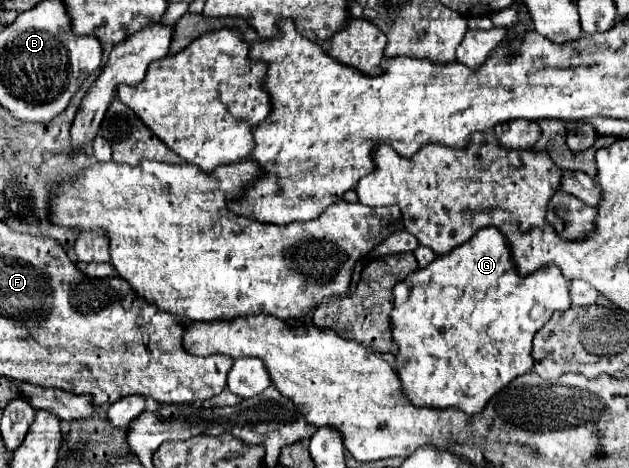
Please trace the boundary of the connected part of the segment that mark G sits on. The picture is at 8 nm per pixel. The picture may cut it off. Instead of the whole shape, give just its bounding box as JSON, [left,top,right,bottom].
[390,228,570,414]

